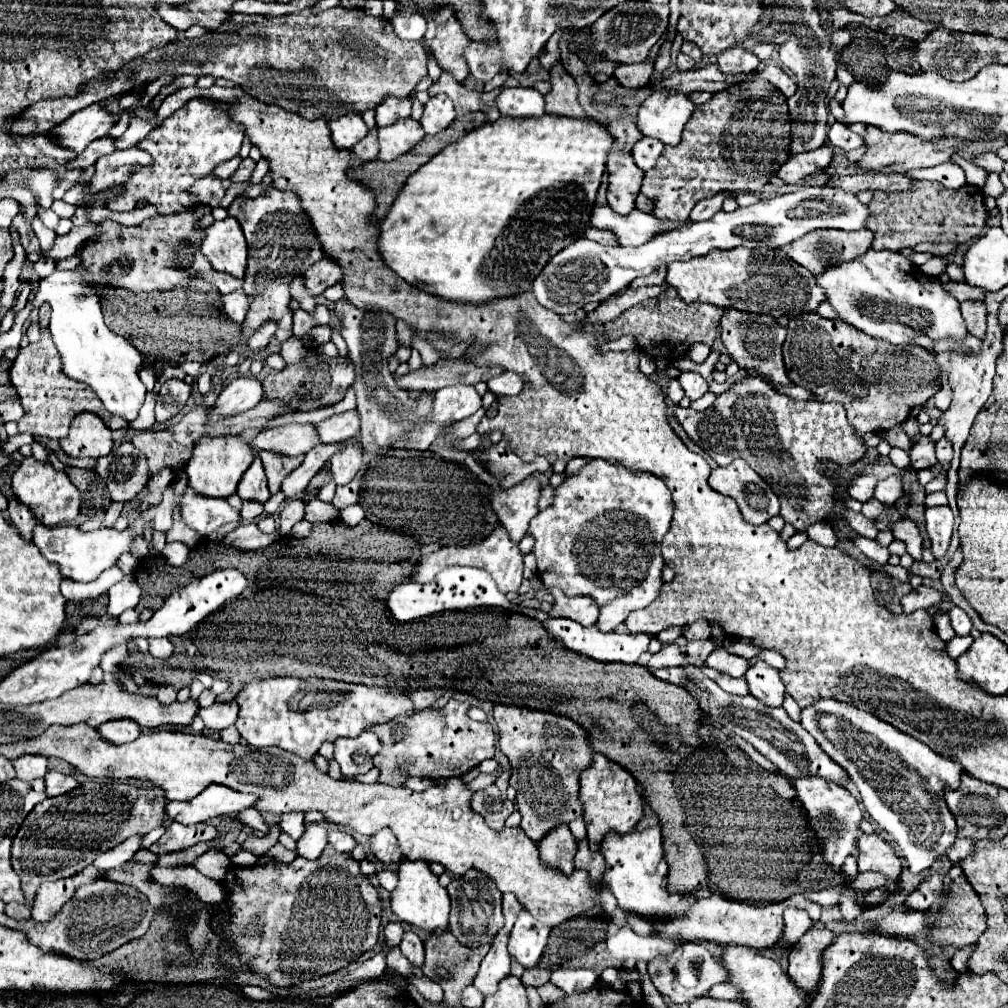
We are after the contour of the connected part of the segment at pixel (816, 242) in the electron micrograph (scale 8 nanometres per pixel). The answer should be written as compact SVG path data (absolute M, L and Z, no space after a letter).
M862 228L858 232L844 230L814 230L780 250L786 252L794 262L808 268L812 274L820 274L822 268L854 260L862 256L872 244L872 232Z

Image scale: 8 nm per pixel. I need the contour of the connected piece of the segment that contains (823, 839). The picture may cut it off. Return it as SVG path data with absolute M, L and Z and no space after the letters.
M800 778L794 782L794 788L798 792L798 798L808 814L808 822L820 840L824 852L822 858L826 864L830 864L836 872L842 868L844 860L848 856L856 854L858 846L858 830L860 830L860 820L862 820L862 810L856 802L856 798L842 786L834 786L824 782L822 778Z

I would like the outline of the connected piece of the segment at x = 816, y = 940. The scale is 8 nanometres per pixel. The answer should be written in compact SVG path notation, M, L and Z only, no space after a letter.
M812 926L790 950L788 974L806 992L814 992L820 980L820 956L826 946L830 946L834 934L828 928Z

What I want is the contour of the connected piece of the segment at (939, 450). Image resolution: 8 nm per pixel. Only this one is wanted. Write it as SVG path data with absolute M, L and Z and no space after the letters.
M940 438L936 442L936 458L940 464L948 464L952 460L952 446L946 438Z

